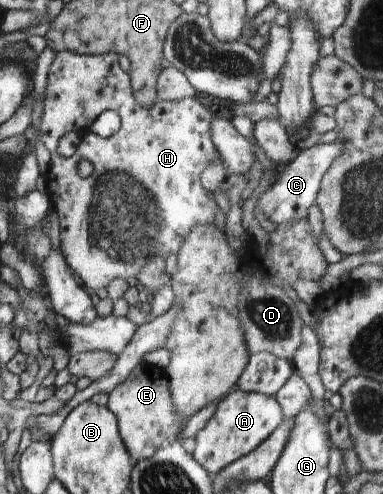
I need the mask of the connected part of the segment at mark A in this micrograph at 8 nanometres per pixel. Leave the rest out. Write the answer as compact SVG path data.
M235 388L219 400L215 414L195 436L196 444L192 455L213 477L264 442L282 420L284 414L274 397L262 393L247 393Z

